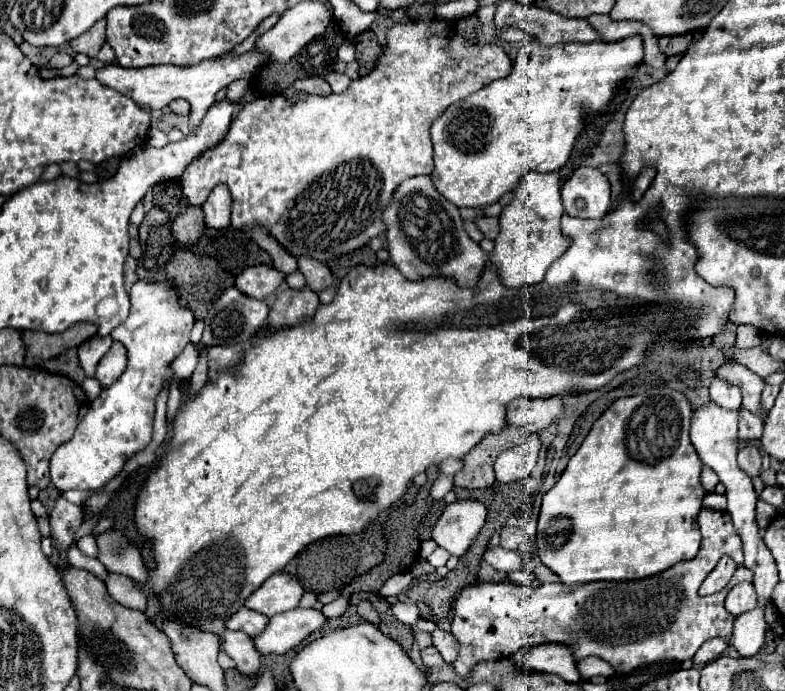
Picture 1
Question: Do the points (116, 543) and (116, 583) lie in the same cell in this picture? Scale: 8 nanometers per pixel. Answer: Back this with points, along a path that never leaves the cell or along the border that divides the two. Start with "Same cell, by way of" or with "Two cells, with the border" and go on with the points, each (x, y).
Two cells, with the border (107, 572), (113, 572), (116, 574), (123, 574), (124, 576), (128, 576), (128, 578), (135, 580), (139, 587)

